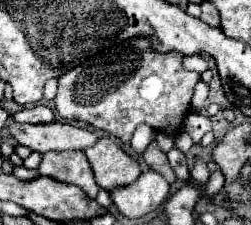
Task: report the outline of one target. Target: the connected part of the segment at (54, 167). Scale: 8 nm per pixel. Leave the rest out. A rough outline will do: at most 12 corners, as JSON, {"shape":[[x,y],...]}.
{"shape":[[42,154],[42,176],[76,184],[90,198],[100,186],[88,158],[70,154]]}

